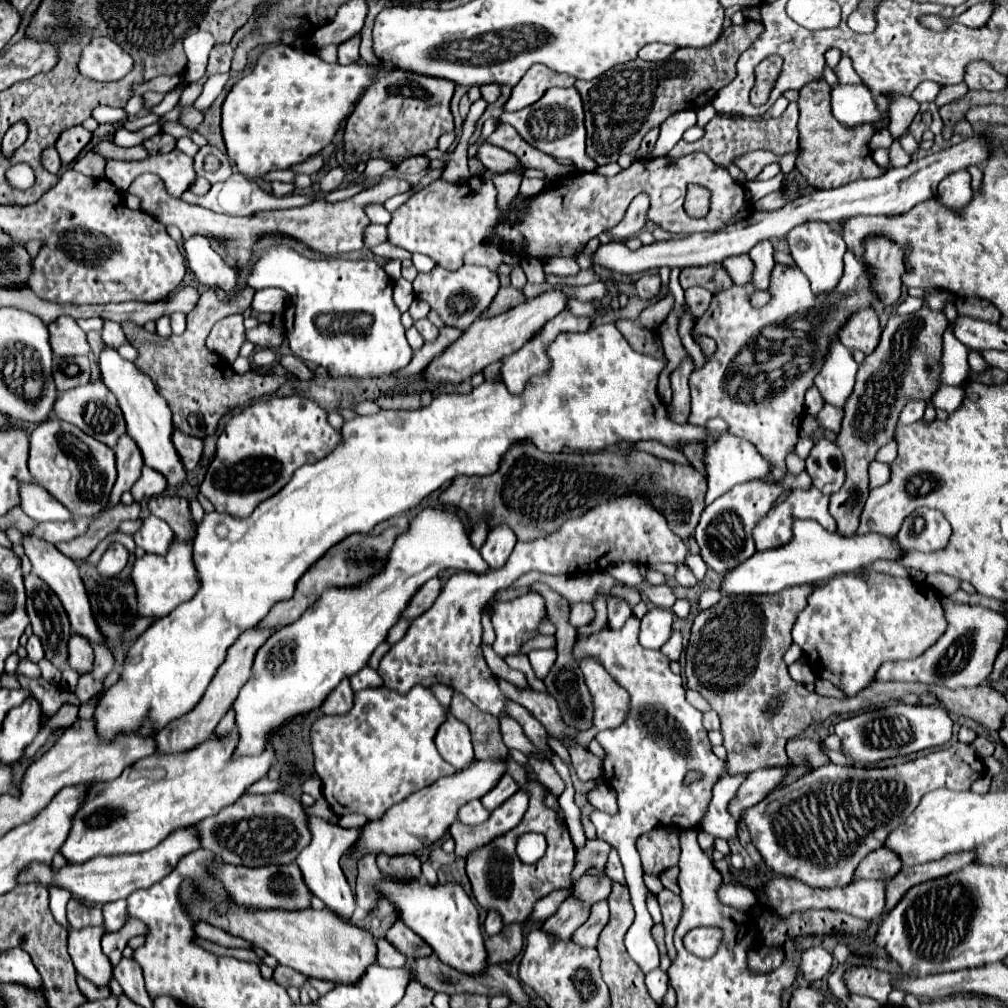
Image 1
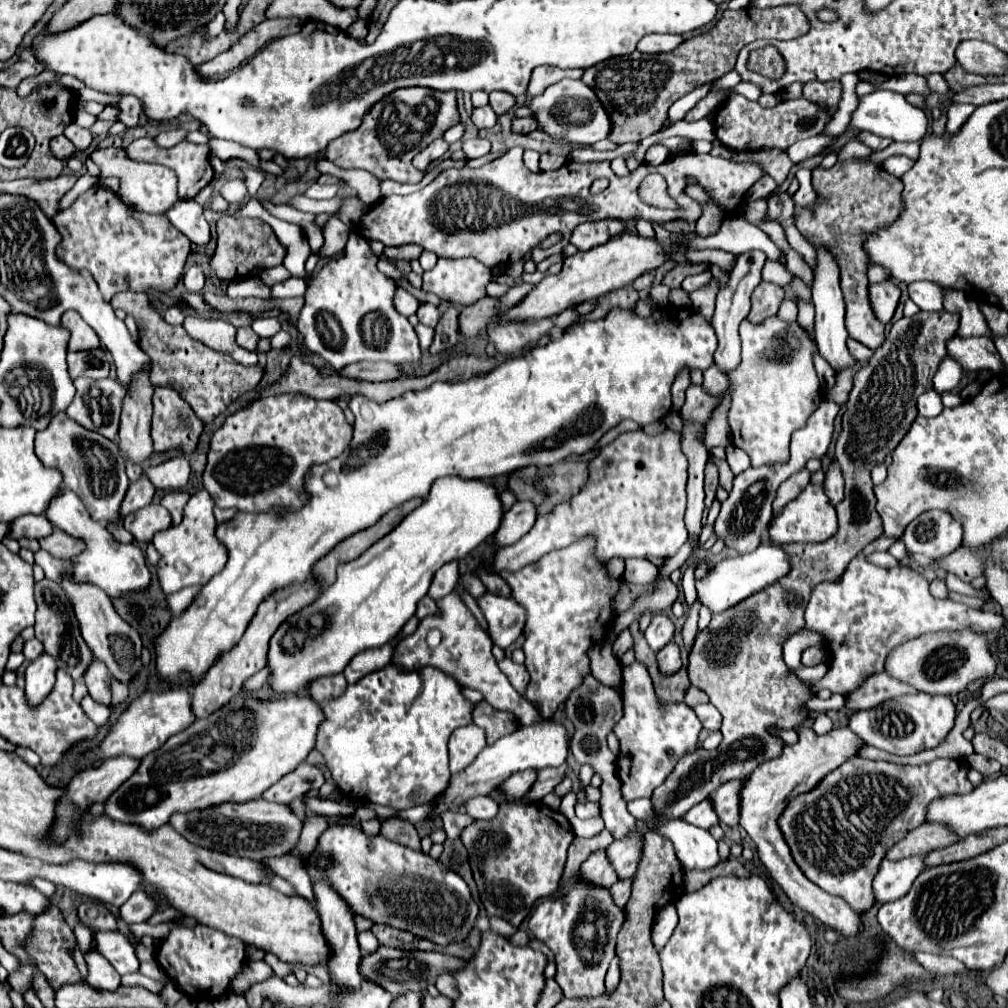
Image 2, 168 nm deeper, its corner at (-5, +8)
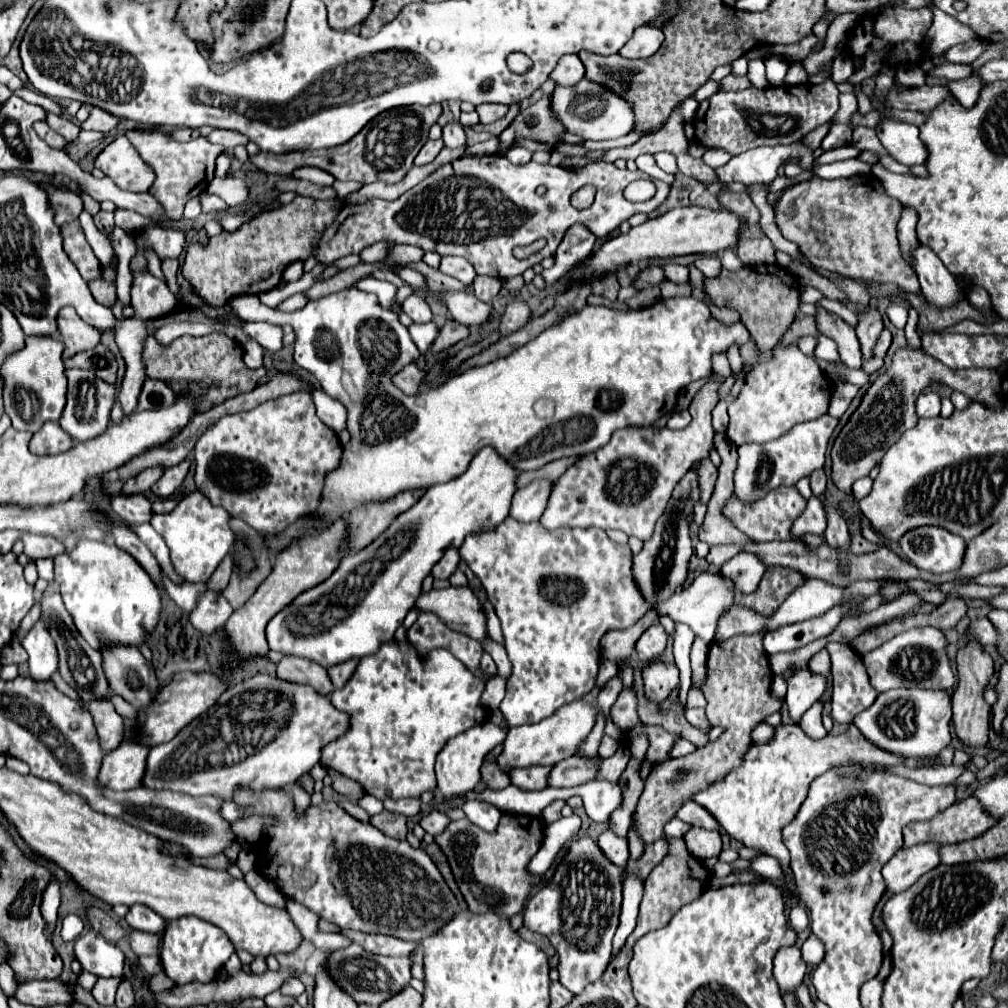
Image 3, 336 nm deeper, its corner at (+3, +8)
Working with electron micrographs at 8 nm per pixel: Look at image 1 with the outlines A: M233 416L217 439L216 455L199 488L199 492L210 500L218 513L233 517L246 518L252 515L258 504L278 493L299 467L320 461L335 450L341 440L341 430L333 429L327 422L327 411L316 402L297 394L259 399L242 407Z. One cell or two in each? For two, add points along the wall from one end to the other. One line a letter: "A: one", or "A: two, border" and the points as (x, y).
A: one

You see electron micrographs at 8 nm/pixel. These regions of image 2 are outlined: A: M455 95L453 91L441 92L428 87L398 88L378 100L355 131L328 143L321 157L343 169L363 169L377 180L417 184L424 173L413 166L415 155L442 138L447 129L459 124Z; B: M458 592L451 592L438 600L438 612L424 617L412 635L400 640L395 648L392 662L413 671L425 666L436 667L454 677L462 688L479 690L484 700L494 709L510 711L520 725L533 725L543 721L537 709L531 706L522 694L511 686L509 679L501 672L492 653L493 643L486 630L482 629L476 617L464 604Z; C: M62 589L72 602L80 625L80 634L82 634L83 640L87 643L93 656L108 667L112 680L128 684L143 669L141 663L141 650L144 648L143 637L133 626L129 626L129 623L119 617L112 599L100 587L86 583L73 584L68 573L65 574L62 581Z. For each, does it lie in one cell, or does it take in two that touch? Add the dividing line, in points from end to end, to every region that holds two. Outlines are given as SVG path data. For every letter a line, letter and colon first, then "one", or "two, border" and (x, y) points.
A: one
B: one
C: one

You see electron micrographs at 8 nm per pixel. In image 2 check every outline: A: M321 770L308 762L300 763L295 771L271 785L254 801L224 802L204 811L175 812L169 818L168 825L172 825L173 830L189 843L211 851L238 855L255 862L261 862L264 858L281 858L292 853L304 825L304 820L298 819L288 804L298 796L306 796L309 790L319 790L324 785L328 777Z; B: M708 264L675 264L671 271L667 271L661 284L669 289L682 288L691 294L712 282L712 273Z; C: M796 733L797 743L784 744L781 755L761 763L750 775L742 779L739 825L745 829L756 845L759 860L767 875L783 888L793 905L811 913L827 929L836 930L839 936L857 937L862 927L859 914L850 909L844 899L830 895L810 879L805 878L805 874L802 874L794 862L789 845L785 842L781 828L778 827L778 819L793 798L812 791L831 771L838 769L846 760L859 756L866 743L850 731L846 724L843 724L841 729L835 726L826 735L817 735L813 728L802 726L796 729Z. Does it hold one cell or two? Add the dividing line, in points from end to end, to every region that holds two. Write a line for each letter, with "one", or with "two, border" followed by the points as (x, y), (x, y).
A: two, border (260, 798), (274, 802), (287, 804)
B: two, border (708, 270), (705, 269), (689, 274), (681, 282), (682, 287)
C: one

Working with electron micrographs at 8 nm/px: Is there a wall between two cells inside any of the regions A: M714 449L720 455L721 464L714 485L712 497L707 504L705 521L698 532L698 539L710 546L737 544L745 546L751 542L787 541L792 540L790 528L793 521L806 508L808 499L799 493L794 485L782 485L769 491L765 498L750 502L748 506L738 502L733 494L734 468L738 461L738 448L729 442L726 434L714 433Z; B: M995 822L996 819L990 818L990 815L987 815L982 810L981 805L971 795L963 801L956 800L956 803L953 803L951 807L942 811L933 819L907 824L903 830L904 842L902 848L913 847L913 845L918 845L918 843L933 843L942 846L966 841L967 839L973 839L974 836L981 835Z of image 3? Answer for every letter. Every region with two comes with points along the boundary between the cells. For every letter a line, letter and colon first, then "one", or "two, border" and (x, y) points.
A: two, border (731, 495), (723, 508), (723, 513), (752, 541)
B: one

